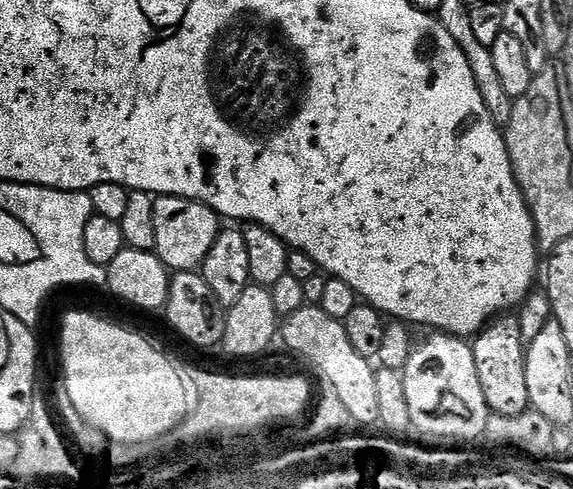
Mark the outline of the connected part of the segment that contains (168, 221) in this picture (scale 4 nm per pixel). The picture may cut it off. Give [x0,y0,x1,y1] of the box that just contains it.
[152,195,222,272]

